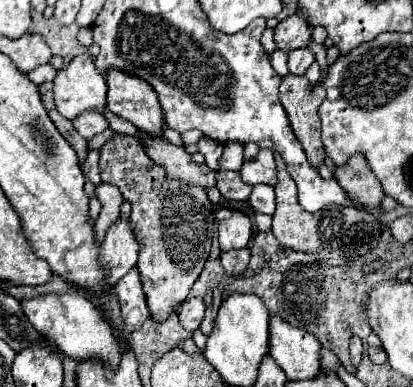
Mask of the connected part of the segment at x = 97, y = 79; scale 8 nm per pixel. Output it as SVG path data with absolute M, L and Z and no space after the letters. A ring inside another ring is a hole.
M81 54L67 68L61 68L53 84L55 106L69 120L87 110L103 112L107 108L105 76L95 70L93 56L89 54Z

